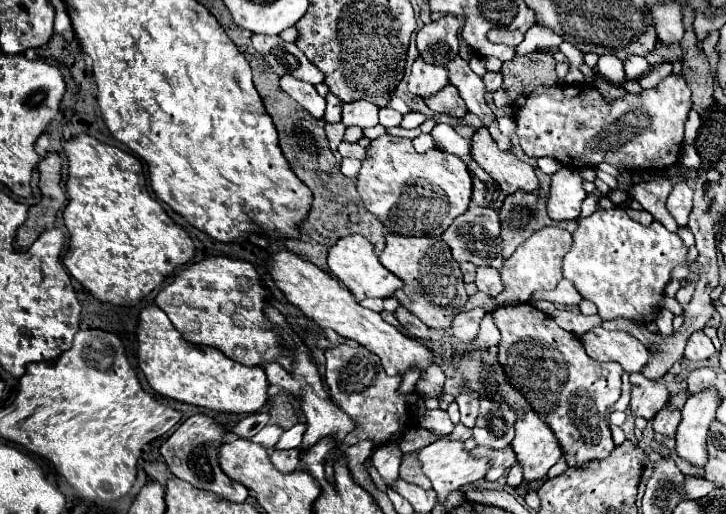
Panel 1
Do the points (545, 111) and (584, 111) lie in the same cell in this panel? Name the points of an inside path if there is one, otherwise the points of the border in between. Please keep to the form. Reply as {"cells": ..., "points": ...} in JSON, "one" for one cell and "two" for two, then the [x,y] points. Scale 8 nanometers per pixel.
{"cells":"one","points":[[565,108]]}

